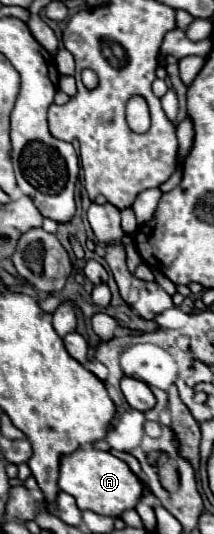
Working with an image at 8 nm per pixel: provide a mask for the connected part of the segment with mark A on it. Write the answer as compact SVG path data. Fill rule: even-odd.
M79 447L71 455L61 457L59 487L77 499L81 511L89 509L109 517L119 517L127 509L133 509L143 499L145 489L141 477L135 475L125 461L117 459L111 451L99 451L93 447Z

